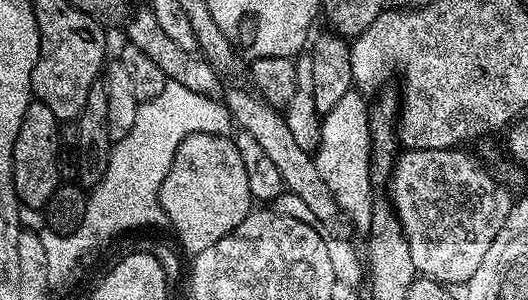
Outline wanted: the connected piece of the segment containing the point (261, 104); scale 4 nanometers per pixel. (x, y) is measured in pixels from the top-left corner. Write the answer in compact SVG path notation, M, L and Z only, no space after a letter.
M232 90L226 97L226 105L229 114L232 115L232 121L241 131L254 140L258 140L258 145L270 156L270 160L277 166L278 172L282 172L286 190L290 193L297 194L302 201L308 205L311 217L317 223L325 222L328 226L345 225L346 219L344 211L334 200L334 192L326 188L326 180L322 180L321 174L318 173L315 157L309 151L298 148L290 128L286 128L283 113L275 106L269 106L263 98L255 93L247 94L244 90Z

